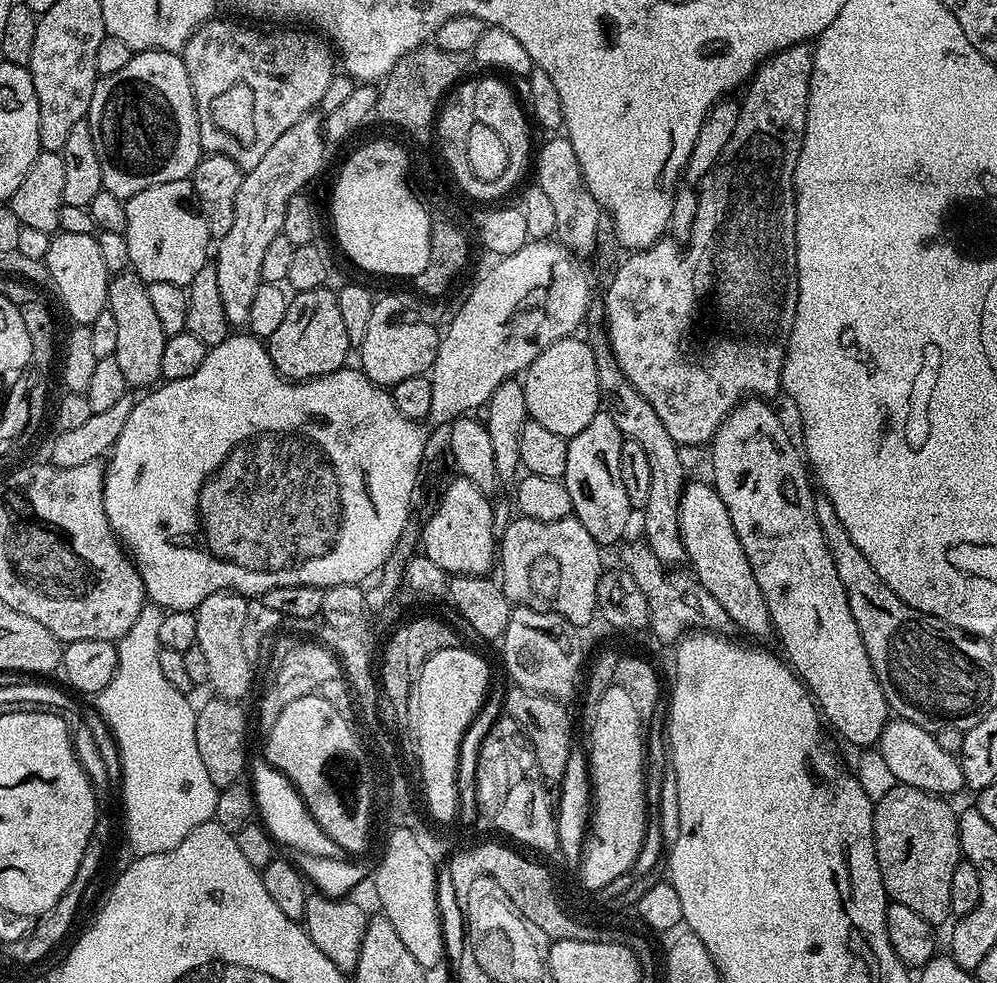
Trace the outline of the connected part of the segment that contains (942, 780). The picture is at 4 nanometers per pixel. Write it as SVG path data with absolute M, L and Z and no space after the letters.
M903 718L889 719L876 746L899 784L943 796L951 796L965 787L959 759L953 753L942 750L935 735L925 725Z

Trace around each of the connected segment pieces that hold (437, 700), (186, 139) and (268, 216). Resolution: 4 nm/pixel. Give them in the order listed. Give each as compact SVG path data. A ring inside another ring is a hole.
M457 646L438 650L428 659L428 669L420 676L420 685L413 691L413 717L418 726L421 743L422 778L420 784L424 788L424 800L428 803L428 812L436 820L457 819L460 804L460 790L457 784L456 767L458 766L459 746L466 734L467 727L478 714L488 694L490 675L488 664L476 652Z
M157 48L138 52L133 54L130 62L126 62L126 66L122 66L122 70L99 77L94 86L94 98L90 98L86 123L94 138L94 150L98 150L102 189L125 202L142 190L150 190L150 186L189 179L202 159L200 119L194 92L186 74L184 57L174 52L163 52Z
M309 114L304 116L258 162L258 166L247 169L243 173L238 190L238 198L234 202L234 222L230 225L230 231L224 236L219 237L217 246L214 248L214 267L218 274L218 290L222 294L222 310L226 310L226 318L229 325L240 326L247 325L250 318L250 302L254 300L254 293L257 292L258 286L262 282L260 279L262 268L262 257L270 247L270 242L274 238L281 236L284 230L284 219L286 218L286 206L290 206L290 198L301 195L304 188L320 172L320 167L324 164L324 148L326 141L322 131L322 120L319 115Z

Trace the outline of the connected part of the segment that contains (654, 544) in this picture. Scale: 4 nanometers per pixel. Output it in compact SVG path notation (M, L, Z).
M603 331L594 333L593 336L590 336L590 343L596 350L598 386L602 393L603 407L610 414L610 418L614 418L614 422L624 438L638 442L638 446L642 446L646 458L650 462L650 499L646 501L646 506L642 510L642 516L644 516L643 539L664 565L683 565L686 557L678 522L678 510L684 493L686 477L684 477L684 460L680 457L681 445L676 444L674 438L670 438L666 426L662 426L662 420L658 418L658 414L654 414L654 408L646 402L646 398L642 398L642 394L638 394L638 390L634 390L634 386L626 378L626 374L622 374L618 362L612 357L612 351L607 346L605 333Z

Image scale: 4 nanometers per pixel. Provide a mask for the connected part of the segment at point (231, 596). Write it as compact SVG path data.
M216 591L206 598L193 611L195 618L196 647L202 650L209 663L209 687L221 699L240 700L252 684L252 662L243 653L242 625L246 620L249 601L240 593Z

